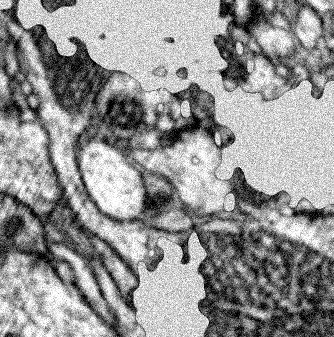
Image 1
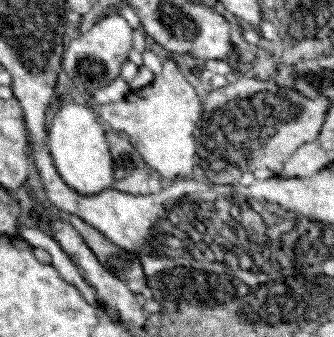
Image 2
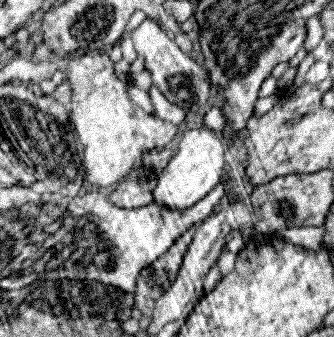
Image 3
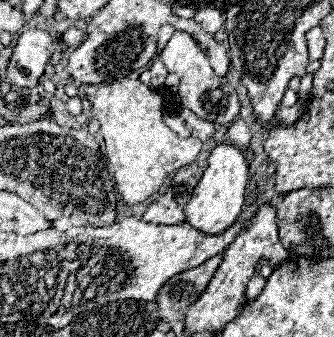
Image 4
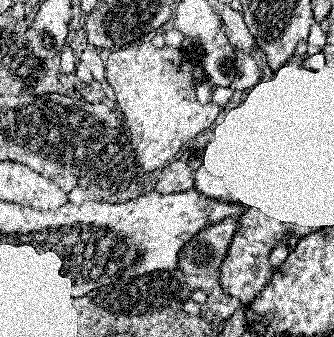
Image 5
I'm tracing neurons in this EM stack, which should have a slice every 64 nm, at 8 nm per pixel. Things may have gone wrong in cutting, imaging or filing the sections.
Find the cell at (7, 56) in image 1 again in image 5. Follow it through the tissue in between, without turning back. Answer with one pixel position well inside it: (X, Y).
(320, 4)

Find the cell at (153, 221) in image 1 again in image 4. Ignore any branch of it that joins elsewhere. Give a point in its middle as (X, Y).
(163, 211)

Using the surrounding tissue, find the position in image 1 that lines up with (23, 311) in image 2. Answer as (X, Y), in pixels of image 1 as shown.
(46, 331)

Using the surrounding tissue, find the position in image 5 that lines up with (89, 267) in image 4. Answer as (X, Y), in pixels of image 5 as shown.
(106, 243)

